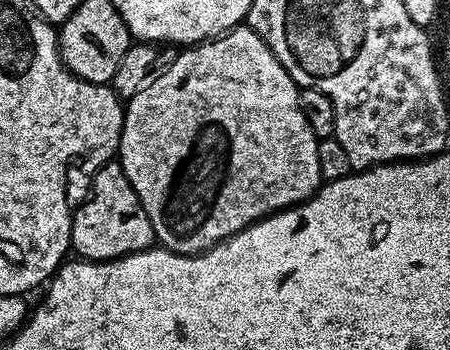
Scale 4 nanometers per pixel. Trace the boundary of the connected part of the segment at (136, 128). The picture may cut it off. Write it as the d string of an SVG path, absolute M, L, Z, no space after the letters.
M240 24L234 30L228 30L210 42L200 42L176 53L173 64L169 64L169 68L161 72L161 76L157 76L157 81L151 87L144 88L142 92L137 92L132 98L126 99L117 161L123 167L125 176L129 176L129 184L133 184L133 192L137 192L153 224L158 245L162 249L172 250L178 254L201 254L205 250L212 250L217 243L224 242L226 238L233 237L246 226L251 226L262 218L268 218L279 210L297 206L315 195L321 185L317 168L319 139L316 138L313 128L309 128L309 120L305 120L305 116L301 113L299 92L300 87L296 86L287 69L277 60L277 56L273 56L265 40L261 40L261 36L257 36L257 32L253 32L250 26Z

